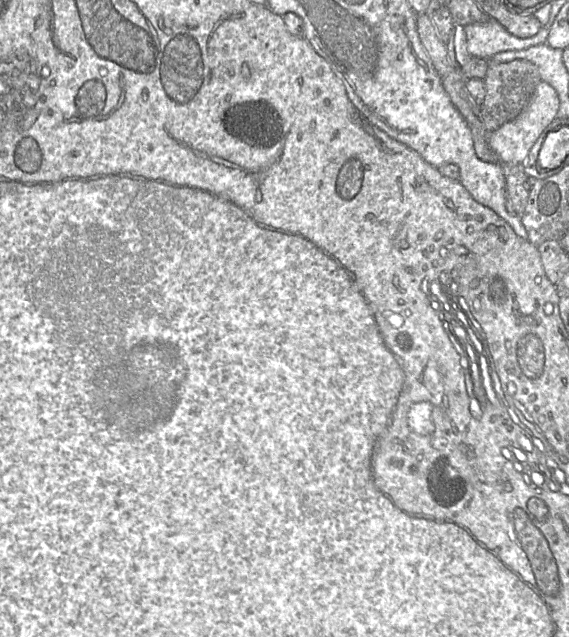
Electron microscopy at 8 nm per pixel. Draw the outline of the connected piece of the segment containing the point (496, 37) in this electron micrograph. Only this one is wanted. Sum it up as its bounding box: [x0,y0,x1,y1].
[464,18,550,59]

